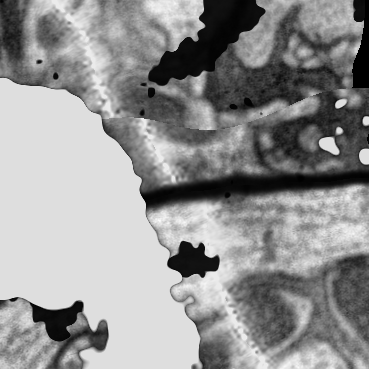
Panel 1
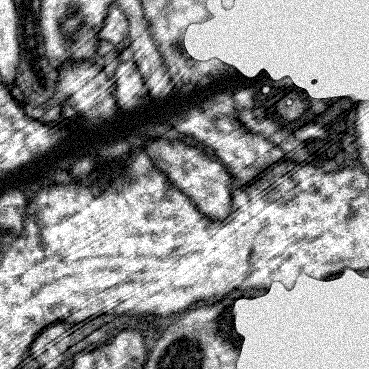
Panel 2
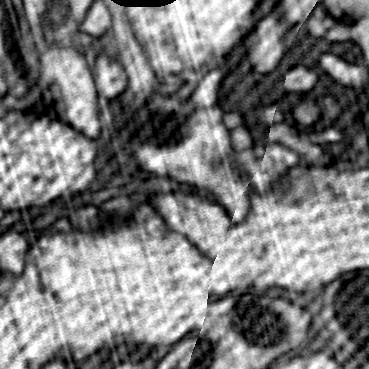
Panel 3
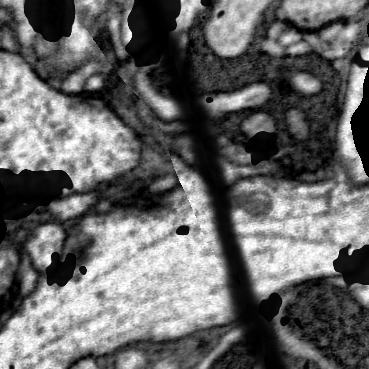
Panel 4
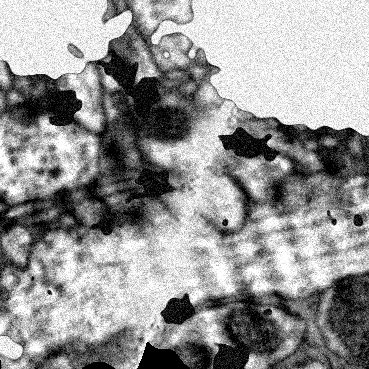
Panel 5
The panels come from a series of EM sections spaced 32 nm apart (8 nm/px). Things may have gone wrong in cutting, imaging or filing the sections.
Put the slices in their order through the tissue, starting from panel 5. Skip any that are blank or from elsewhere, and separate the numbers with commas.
5, 3, 2, 1, 4

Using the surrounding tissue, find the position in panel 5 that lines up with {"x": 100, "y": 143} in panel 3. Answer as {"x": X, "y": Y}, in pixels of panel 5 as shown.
{"x": 105, "y": 137}

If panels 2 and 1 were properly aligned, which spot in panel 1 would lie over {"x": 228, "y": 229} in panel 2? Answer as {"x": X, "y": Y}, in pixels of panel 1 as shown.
{"x": 244, "y": 213}

